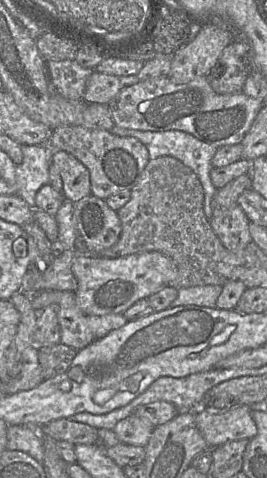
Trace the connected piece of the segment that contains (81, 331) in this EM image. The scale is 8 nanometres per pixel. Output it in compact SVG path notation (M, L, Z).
M45 290L33 294L30 298L36 311L42 311L52 304L58 306L60 341L78 351L128 322L123 314L87 315L83 313L72 291Z

